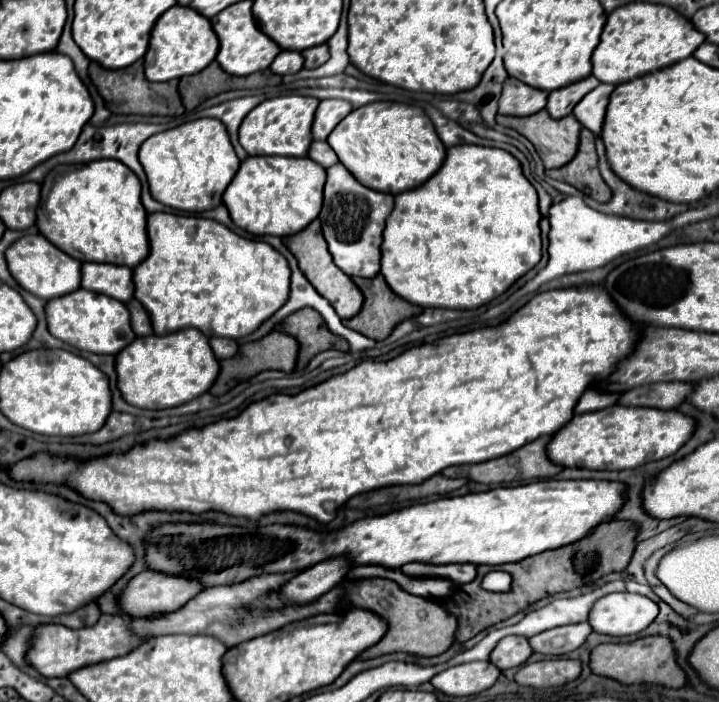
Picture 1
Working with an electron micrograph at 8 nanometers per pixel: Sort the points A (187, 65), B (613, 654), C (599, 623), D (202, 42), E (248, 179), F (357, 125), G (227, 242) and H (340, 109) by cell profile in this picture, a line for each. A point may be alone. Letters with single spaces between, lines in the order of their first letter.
A D
B
C
E
F
G
H

